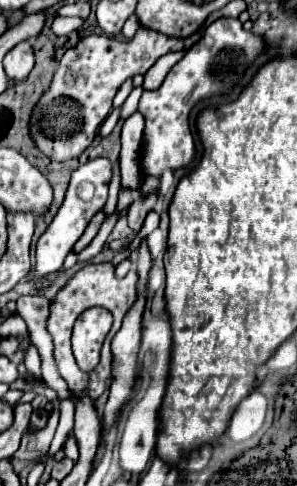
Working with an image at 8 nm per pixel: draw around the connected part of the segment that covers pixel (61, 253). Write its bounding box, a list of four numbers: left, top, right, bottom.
[32,159,112,281]

